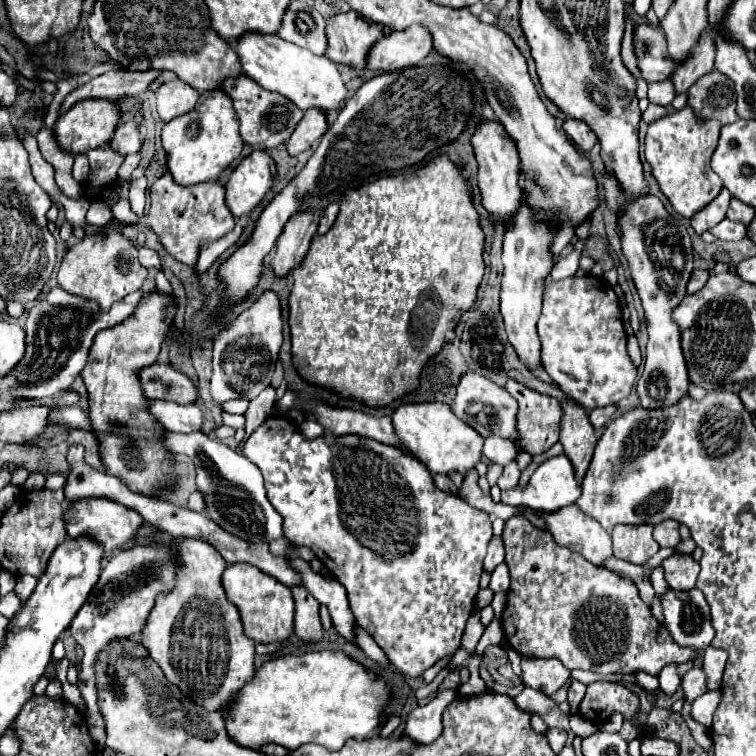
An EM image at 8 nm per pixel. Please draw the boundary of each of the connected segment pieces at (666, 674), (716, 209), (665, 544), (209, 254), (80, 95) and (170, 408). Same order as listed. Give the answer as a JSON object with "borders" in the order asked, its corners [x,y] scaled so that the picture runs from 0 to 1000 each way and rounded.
{"borders":[[[[880,881],[872,892],[872,907],[880,918],[893,918],[898,913],[898,894],[896,894],[896,881]]],[[[906,140],[903,146],[888,148],[858,164],[853,180],[853,209],[861,217],[861,228],[869,235],[874,254],[901,286],[914,288],[919,283],[914,288],[914,299],[922,310],[930,310],[933,304],[940,304],[946,296],[951,296],[959,288],[967,265],[964,251],[956,249],[951,233],[938,220],[940,204],[948,196],[951,172],[954,164],[948,159],[927,159],[911,140]]],[[[877,688],[866,696],[864,712],[874,725],[893,725],[898,720],[898,693],[893,688]]],[[[313,296],[311,304],[306,304],[292,317],[284,317],[284,323],[269,323],[269,328],[263,328],[263,347],[258,349],[258,360],[269,362],[290,341],[290,336],[295,336],[300,328],[306,328],[316,317],[316,312],[319,312],[319,299]]],[[[192,93],[192,95],[142,95],[120,108],[99,116],[89,124],[89,130],[81,138],[81,148],[89,148],[99,135],[115,132],[115,130],[147,130],[147,132],[163,132],[168,127],[187,127],[194,114],[210,101],[210,93]]],[[[200,529],[197,537],[200,548],[218,561],[221,569],[226,571],[261,571],[269,566],[269,542],[258,534],[231,534],[231,532],[221,532],[221,529]]]]}

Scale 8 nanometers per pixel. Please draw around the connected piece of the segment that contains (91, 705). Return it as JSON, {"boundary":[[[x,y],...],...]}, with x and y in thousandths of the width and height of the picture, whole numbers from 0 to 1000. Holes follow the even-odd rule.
{"boundary":[[[189,722],[189,728],[165,728],[149,735],[136,757],[134,765],[110,799],[110,804],[102,810],[99,820],[94,823],[91,833],[94,841],[102,847],[102,852],[110,857],[110,876],[107,889],[102,899],[102,910],[107,913],[107,921],[115,931],[115,963],[120,968],[120,979],[126,979],[128,989],[139,987],[139,952],[128,934],[128,899],[126,899],[126,868],[149,847],[149,844],[168,844],[179,841],[189,833],[194,815],[205,799],[205,791],[210,783],[224,783],[229,778],[229,730],[226,725],[210,725],[210,722]],[[157,746],[171,746],[171,751],[163,751]]]}

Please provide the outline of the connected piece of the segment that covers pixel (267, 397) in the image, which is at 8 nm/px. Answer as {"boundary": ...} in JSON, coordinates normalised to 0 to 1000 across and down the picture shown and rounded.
{"boundary":[[[353,513],[348,516],[337,529],[329,532],[329,540],[324,542],[324,577],[319,582],[319,587],[313,590],[313,598],[319,598],[321,587],[327,585],[327,579],[356,553],[358,548],[358,537],[361,537],[361,529],[364,529],[364,513]]]}

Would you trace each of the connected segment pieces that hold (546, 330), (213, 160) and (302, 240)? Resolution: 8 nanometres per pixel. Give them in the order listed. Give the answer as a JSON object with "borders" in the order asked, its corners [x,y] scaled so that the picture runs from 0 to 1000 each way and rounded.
{"borders":[[[[755,365],[747,370],[729,370],[718,386],[718,413],[710,429],[713,447],[716,447],[716,476],[718,487],[726,495],[729,505],[758,532],[769,534],[776,545],[792,537],[816,534],[819,529],[829,526],[835,511],[843,503],[843,487],[837,484],[827,455],[829,442],[821,426],[821,407],[819,397],[800,368],[787,365]]],[[[295,119],[271,122],[255,148],[221,161],[213,172],[213,185],[221,201],[221,225],[239,246],[284,238],[292,225],[316,209],[321,196],[321,185],[316,180],[316,159],[311,156],[306,130]]],[[[396,280],[396,286],[388,286],[380,294],[374,310],[366,317],[364,336],[358,339],[358,354],[364,365],[377,368],[401,347],[411,315],[419,307],[422,288],[422,280]]]]}

